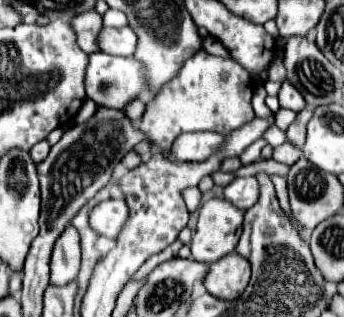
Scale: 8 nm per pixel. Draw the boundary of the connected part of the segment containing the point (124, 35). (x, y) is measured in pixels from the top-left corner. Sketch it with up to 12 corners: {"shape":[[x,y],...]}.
{"shape":[[103,27],[97,47],[107,55],[131,57],[137,37],[129,27]]}

